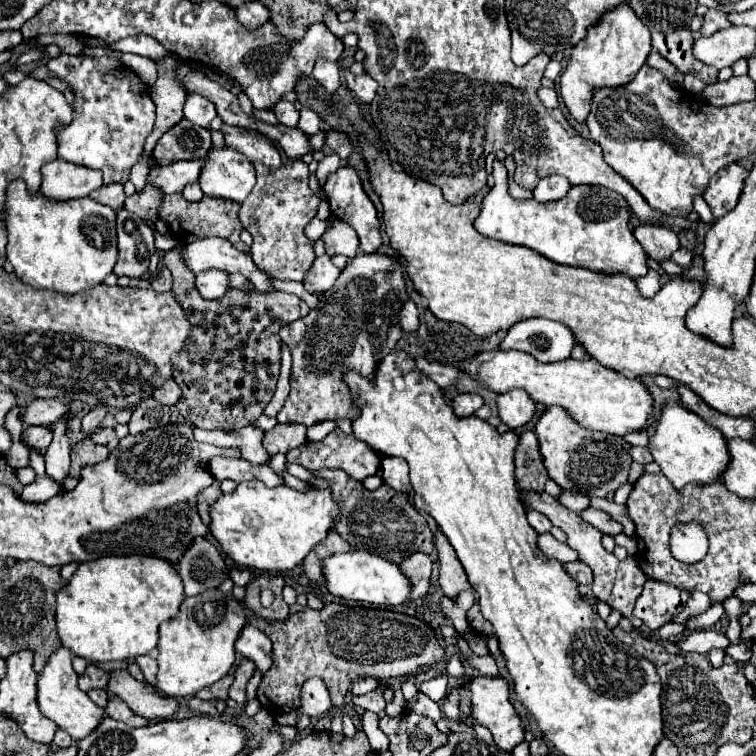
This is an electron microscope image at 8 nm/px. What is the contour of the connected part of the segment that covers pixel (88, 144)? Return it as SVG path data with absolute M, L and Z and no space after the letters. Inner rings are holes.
M63 52L57 58L49 58L45 66L67 80L75 102L73 120L57 130L59 160L101 170L105 184L125 184L133 164L145 156L145 140L155 124L155 104L149 88L133 70L109 56L83 58Z

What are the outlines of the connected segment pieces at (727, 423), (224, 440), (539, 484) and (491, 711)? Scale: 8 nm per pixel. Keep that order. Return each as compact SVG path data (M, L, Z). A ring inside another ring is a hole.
M677 384L677 388L679 388L685 408L693 410L707 424L721 430L725 438L743 438L743 440L753 442L753 420L751 418L735 418L735 416L721 414L715 408L711 408L707 402L703 402L703 398L699 398L695 392L691 392L691 388L683 384Z
M249 424L247 428L235 430L235 432L223 432L223 430L201 430L201 428L193 428L195 440L199 442L207 442L213 446L227 446L227 448L243 448L243 458L253 462L253 464L263 464L269 460L267 450L263 448L263 436L265 430Z
M535 432L519 434L515 466L517 466L515 474L517 474L519 490L523 490L525 494L529 494L529 492L541 494L549 476L547 476L547 468L543 464L543 456L539 452L539 440L537 440Z
M477 676L465 684L459 684L455 686L443 700L443 714L447 720L451 722L459 722L459 724L467 724L467 726L473 726L473 724L481 724L485 728L491 730L497 746L505 752L511 752L517 744L521 744L525 740L523 736L523 724L513 708L513 704L509 702L509 684L503 676L495 676L495 678L489 678L489 676ZM461 686L465 686L469 692L471 692L471 714L469 716L463 716L459 712L459 694L461 694Z

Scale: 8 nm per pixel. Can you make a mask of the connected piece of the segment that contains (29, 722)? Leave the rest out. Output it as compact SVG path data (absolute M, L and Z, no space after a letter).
M23 650L15 652L15 656L7 660L7 676L11 676L11 718L27 730L31 740L49 744L57 732L57 726L39 712L35 696L39 674L33 670L33 654L35 652L31 650Z

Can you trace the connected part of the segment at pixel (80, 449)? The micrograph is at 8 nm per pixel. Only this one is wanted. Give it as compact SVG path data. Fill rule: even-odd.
M91 438L81 440L73 450L71 450L71 470L69 470L69 478L65 480L65 488L71 490L75 488L75 484L79 482L79 472L85 466L93 466L103 462L109 456L109 450L105 446L95 444Z

